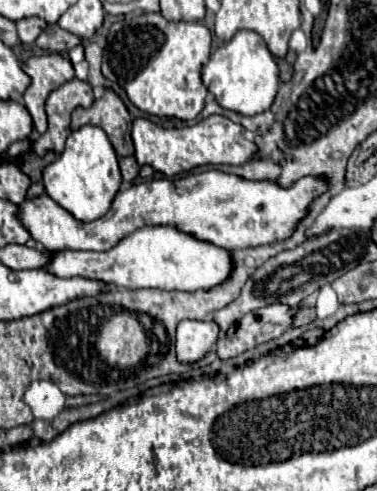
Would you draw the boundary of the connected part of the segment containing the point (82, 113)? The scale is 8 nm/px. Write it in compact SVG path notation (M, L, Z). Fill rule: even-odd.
M105 90L103 98L95 100L91 108L77 108L71 114L71 130L79 130L85 124L99 126L107 132L117 156L131 156L131 116L125 104L113 90Z

